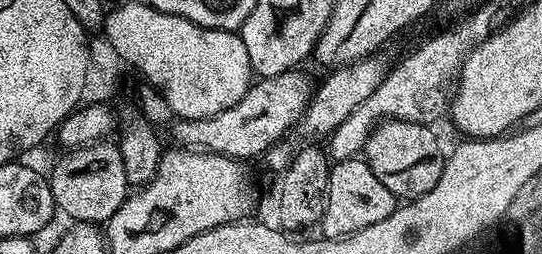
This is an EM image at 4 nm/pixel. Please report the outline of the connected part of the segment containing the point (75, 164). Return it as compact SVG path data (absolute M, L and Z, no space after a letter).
M100 141L86 147L72 148L63 154L47 179L56 208L74 222L96 225L106 223L129 194L118 146L109 141Z

